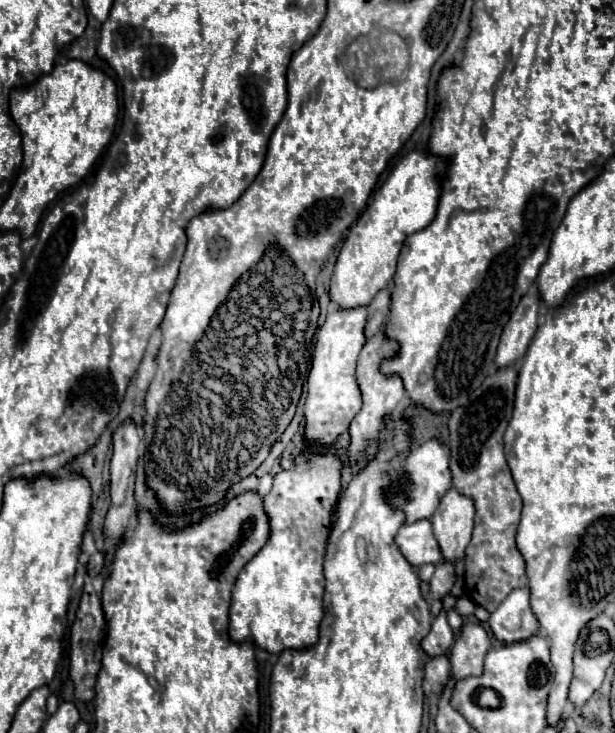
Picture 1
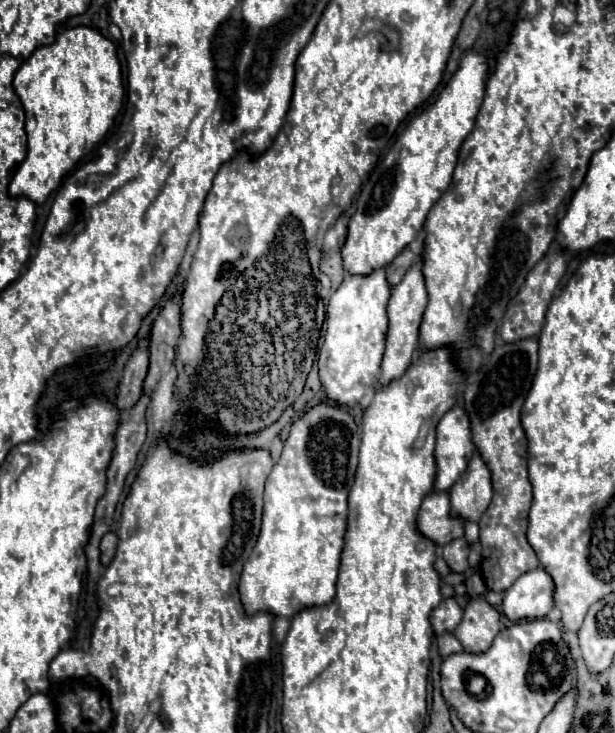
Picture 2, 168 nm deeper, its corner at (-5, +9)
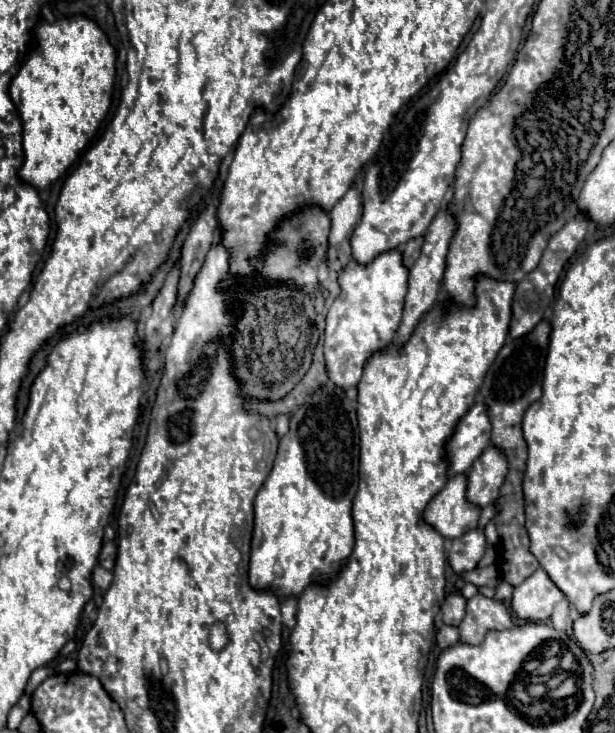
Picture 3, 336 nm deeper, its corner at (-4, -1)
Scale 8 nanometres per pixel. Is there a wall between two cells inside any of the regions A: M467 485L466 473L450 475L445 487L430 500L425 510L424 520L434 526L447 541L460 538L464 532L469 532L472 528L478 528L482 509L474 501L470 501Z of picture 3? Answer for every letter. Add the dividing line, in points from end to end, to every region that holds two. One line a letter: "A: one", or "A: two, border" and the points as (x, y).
A: one

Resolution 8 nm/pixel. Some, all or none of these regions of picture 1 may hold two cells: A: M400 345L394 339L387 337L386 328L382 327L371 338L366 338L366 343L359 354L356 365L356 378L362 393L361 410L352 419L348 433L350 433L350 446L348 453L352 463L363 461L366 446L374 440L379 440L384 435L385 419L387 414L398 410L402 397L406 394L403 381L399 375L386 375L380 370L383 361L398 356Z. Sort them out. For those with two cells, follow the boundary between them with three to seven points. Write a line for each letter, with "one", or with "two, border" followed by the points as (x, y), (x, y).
A: one

